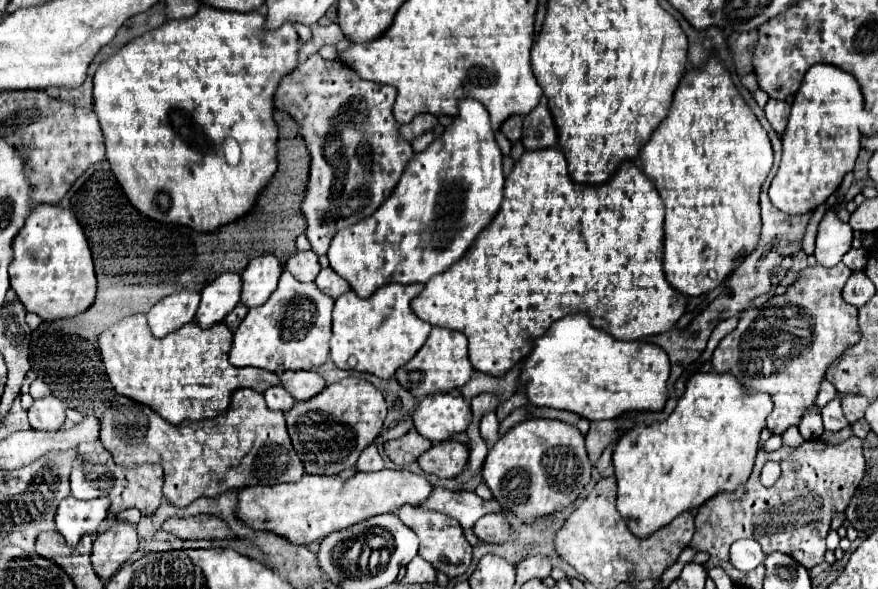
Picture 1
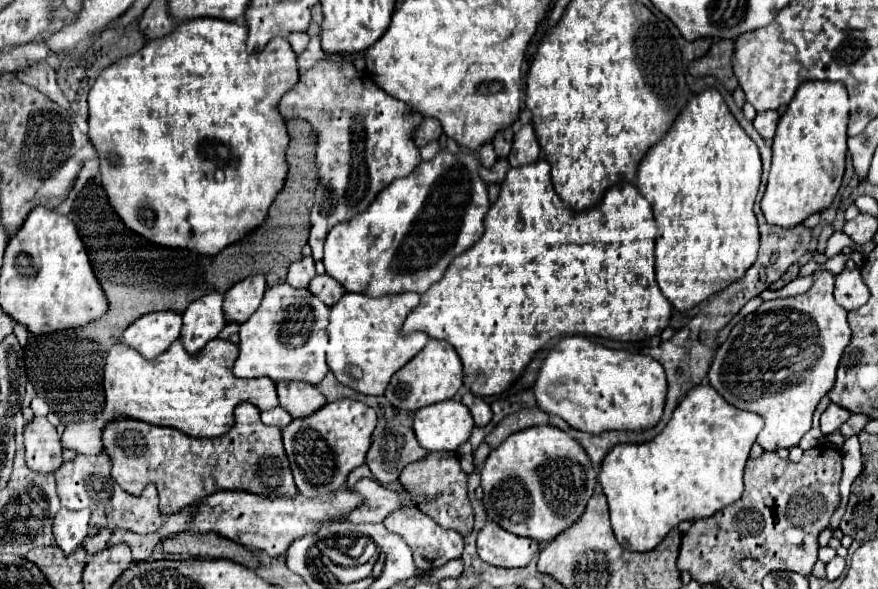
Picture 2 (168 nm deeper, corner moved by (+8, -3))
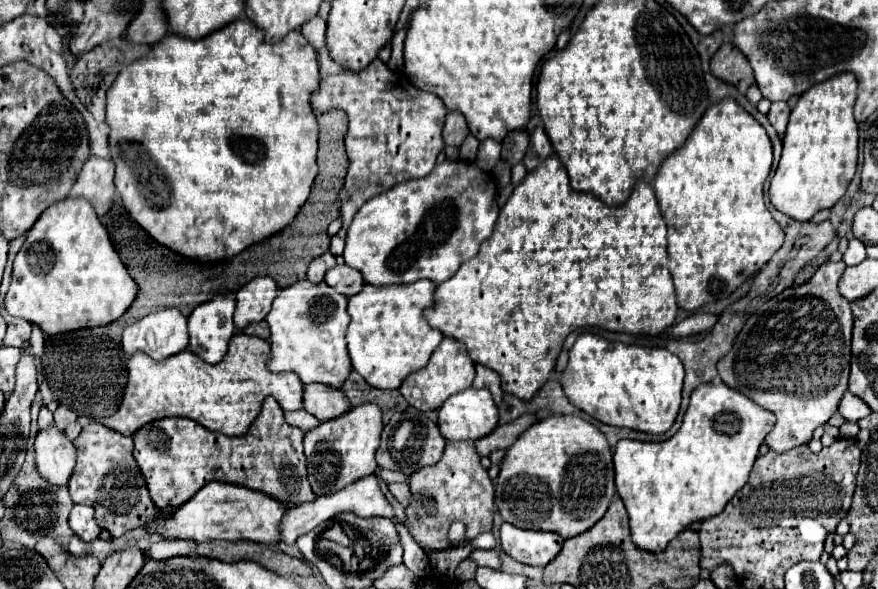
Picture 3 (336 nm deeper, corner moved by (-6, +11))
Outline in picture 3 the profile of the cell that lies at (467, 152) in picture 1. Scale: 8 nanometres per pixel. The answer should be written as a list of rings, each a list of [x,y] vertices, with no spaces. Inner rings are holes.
[[[444,159],[428,177],[404,181],[404,185],[394,185],[388,193],[380,193],[380,197],[366,201],[348,227],[342,257],[348,267],[358,269],[364,281],[372,285],[414,283],[418,279],[430,279],[438,285],[450,279],[464,261],[478,253],[480,243],[494,231],[498,211],[496,185],[486,171],[474,169],[470,163]]]

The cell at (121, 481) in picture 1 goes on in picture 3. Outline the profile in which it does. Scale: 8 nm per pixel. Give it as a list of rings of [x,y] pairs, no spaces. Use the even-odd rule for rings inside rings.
[[[96,421],[86,425],[74,441],[78,451],[76,469],[68,481],[68,489],[74,503],[92,505],[96,509],[96,521],[112,537],[120,537],[130,529],[144,527],[160,517],[160,509],[150,499],[144,477],[132,457],[132,437],[124,437]]]

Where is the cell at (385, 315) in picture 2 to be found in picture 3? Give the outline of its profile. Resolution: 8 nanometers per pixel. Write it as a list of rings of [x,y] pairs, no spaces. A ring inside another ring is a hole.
[[[420,279],[408,285],[370,285],[348,299],[348,313],[352,317],[346,343],[352,359],[354,371],[358,371],[364,381],[378,389],[398,389],[402,379],[418,369],[422,369],[432,351],[440,345],[442,333],[432,329],[424,317],[424,309],[432,305],[432,293],[436,283]]]

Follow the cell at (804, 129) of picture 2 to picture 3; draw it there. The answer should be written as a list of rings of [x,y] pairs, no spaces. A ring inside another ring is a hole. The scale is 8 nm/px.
[[[838,73],[804,91],[792,109],[782,139],[782,159],[768,189],[772,205],[788,217],[810,221],[816,211],[828,209],[844,197],[858,159],[858,125],[852,115],[856,89],[858,81],[852,73]]]

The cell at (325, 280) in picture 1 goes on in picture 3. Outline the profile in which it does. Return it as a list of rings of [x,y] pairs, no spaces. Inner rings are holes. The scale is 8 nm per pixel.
[[[336,265],[334,269],[330,269],[326,273],[326,279],[324,279],[330,287],[334,287],[338,293],[346,295],[346,297],[352,297],[356,295],[362,285],[364,285],[364,279],[360,275],[360,271],[348,267],[348,265]]]

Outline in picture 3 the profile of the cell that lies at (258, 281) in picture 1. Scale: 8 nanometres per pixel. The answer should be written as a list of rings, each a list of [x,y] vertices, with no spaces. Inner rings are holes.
[[[254,277],[248,285],[244,285],[236,293],[236,313],[234,323],[238,329],[246,327],[248,323],[262,321],[270,311],[270,305],[276,297],[278,285],[272,277]]]

